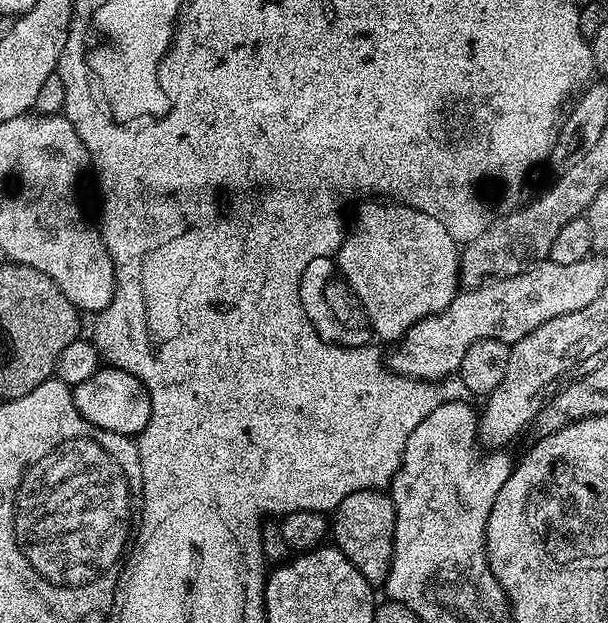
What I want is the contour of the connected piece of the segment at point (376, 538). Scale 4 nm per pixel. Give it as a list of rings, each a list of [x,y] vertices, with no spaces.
[[[370,488],[349,494],[345,502],[335,507],[329,532],[333,537],[334,547],[339,548],[341,554],[345,554],[345,558],[349,558],[353,566],[357,566],[357,570],[361,570],[361,578],[365,578],[365,582],[373,586],[386,585],[395,545],[395,507],[386,491]]]

